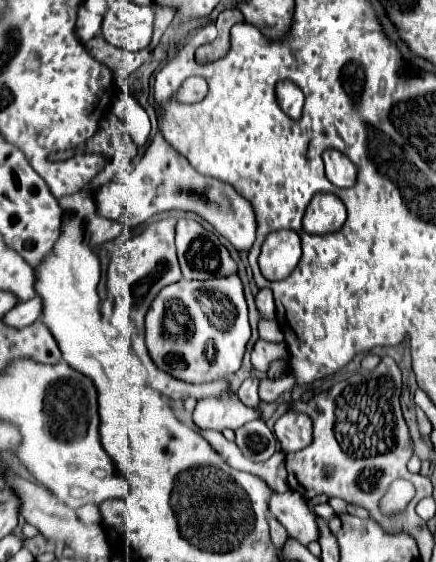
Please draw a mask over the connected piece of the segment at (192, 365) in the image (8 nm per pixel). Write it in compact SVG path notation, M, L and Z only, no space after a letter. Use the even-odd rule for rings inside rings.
M231 274L227 278L215 278L215 280L179 280L171 284L169 298L167 288L159 292L159 296L153 300L147 318L145 318L145 344L151 348L151 358L157 364L159 370L175 376L177 380L183 380L187 384L205 384L213 380L221 380L231 376L241 368L241 360L245 354L245 346L251 338L251 328L247 320L247 304L243 298L243 286L237 274ZM187 322L193 322L193 326L187 330Z

